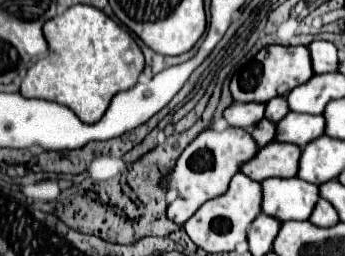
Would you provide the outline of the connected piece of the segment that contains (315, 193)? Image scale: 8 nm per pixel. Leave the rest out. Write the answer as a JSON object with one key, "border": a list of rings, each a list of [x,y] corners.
{"border":[[[297,176],[267,178],[261,182],[261,188],[261,212],[277,218],[279,222],[307,220],[319,198],[319,188],[315,184],[307,184]]]}

